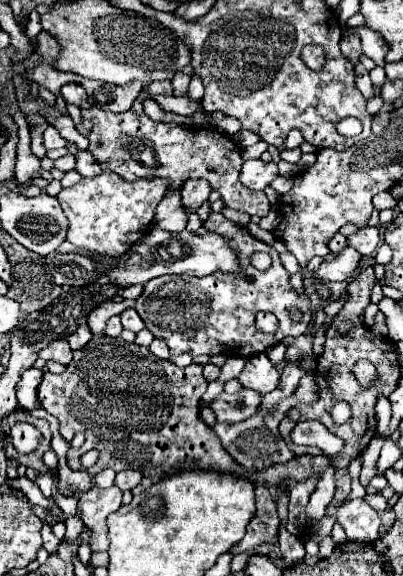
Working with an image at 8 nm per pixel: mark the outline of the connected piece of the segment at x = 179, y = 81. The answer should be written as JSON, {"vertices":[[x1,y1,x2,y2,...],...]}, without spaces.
{"vertices":[[177,71,177,73,173,75,173,79,171,79,171,85,173,85,173,95,177,95,177,97,187,95,189,81,191,81,191,77,189,77,189,75,185,75,185,73]]}

